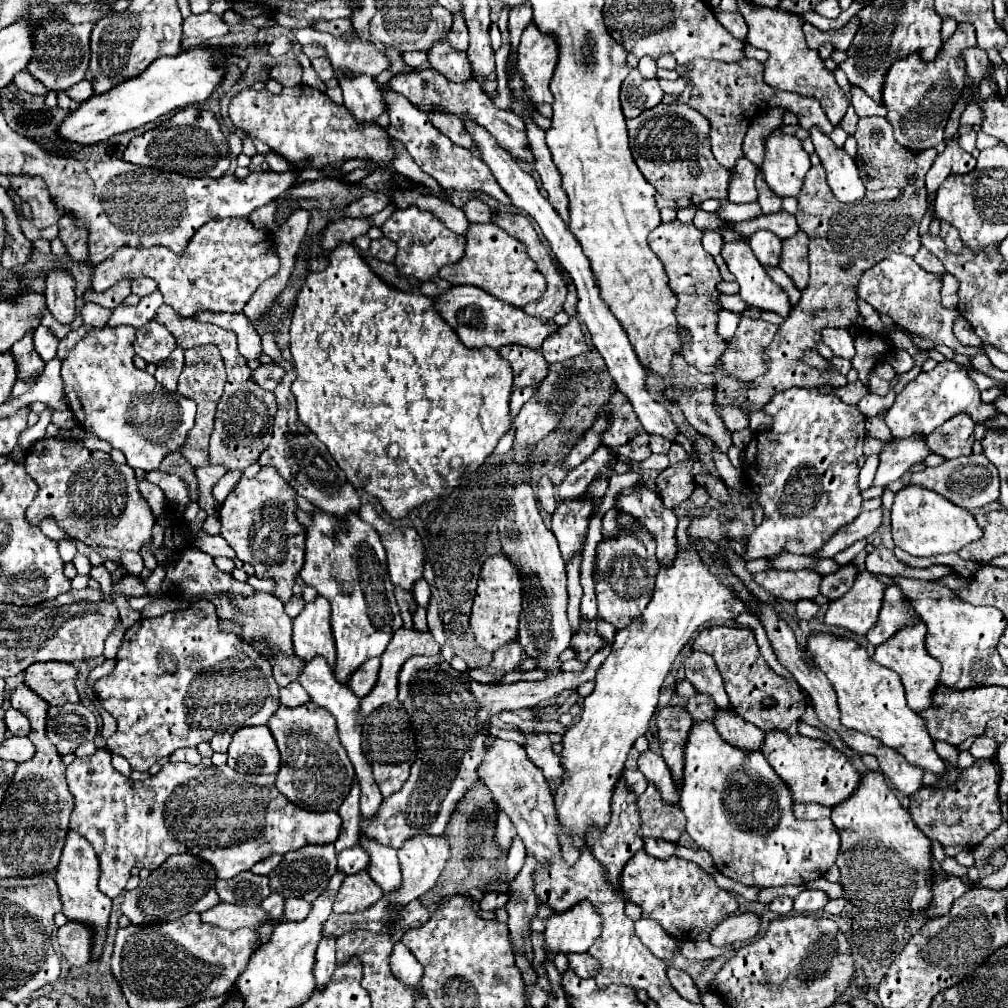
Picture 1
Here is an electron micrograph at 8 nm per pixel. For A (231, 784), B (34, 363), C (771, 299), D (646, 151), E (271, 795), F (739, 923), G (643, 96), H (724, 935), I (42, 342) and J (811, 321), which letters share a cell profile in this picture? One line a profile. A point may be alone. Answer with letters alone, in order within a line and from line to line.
A E
B
C
D
F H
G
I
J

